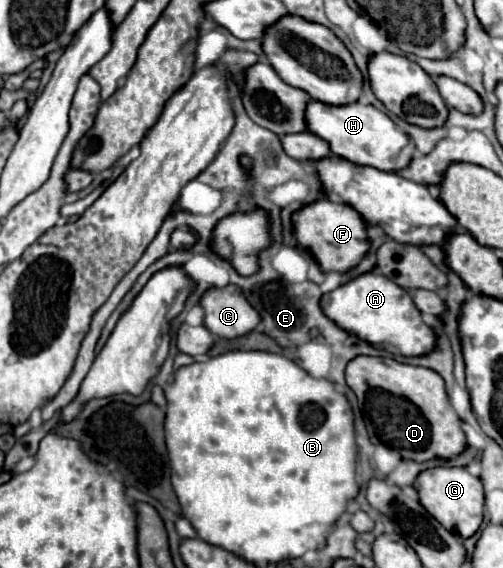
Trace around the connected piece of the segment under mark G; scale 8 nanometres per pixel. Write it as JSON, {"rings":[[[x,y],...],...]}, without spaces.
{"rings":[[[436,467],[422,471],[418,477],[418,497],[424,509],[444,525],[444,529],[468,539],[484,519],[484,487],[482,481],[470,475],[464,467]]]}

